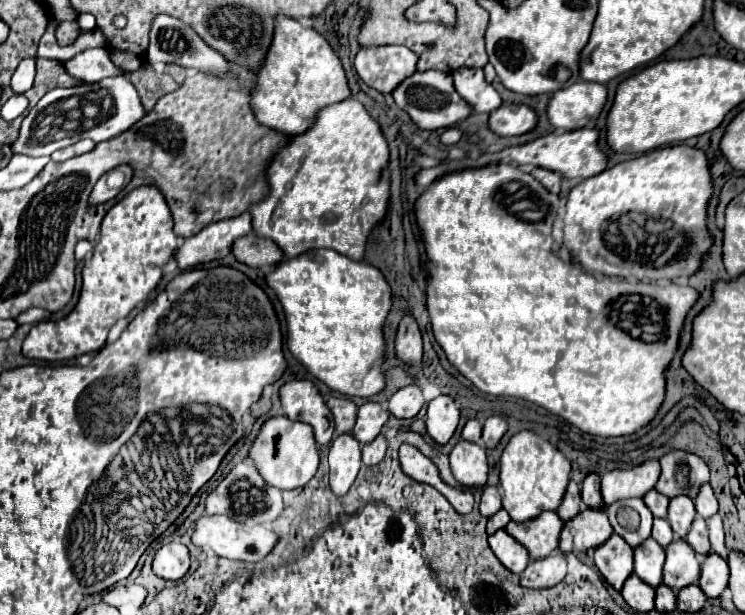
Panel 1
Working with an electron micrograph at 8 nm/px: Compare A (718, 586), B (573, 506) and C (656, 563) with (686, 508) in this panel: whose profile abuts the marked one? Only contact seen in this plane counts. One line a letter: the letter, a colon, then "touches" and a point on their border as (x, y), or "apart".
A: apart
B: apart
C: apart

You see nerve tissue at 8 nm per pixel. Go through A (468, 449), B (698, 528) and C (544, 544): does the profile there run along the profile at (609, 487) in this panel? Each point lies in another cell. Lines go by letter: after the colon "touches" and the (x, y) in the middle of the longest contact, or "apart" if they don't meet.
A: apart
B: apart
C: apart

